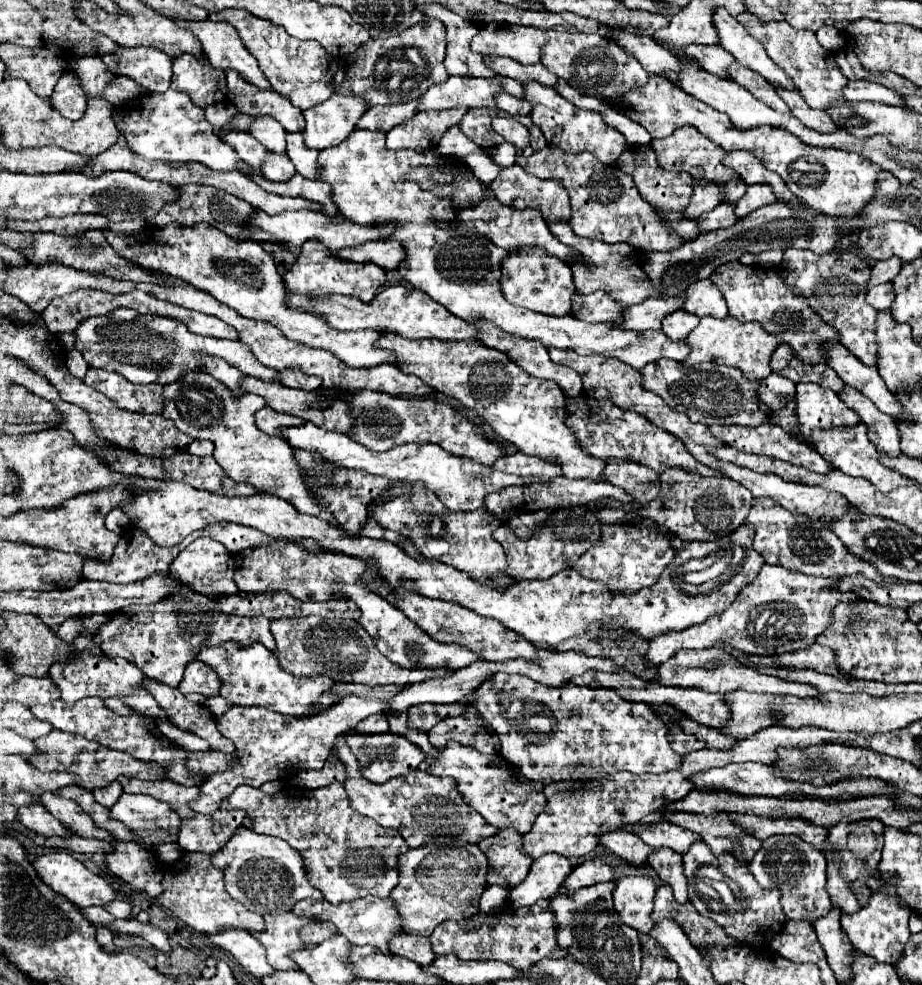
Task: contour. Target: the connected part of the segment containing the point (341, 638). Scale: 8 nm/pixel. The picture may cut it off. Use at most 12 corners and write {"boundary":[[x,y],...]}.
{"boundary":[[353,619],[271,621],[275,657],[303,677],[407,685],[453,675],[401,669]]}

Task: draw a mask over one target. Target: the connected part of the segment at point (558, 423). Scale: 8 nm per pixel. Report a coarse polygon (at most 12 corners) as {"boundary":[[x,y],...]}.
{"boundary":[[379,331],[397,367],[519,451],[603,481],[565,395],[477,341]]}

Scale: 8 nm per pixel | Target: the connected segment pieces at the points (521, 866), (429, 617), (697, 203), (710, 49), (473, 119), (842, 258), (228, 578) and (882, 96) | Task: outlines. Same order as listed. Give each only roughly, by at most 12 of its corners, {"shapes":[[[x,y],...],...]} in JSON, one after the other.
{"shapes":[[[513,829],[483,839],[487,883],[513,889],[527,877],[531,857]],[[407,589],[399,609],[440,643],[483,661],[535,657],[535,647],[475,611]],[[723,183],[695,185],[687,217],[697,219],[723,203]],[[687,45],[681,51],[705,71],[727,77],[735,57],[721,45]],[[495,107],[469,109],[459,129],[481,149],[501,143],[493,117],[505,113]],[[787,249],[795,295],[865,365],[877,363],[871,265],[845,249]],[[211,537],[179,553],[169,571],[197,593],[237,593],[233,557]],[[847,81],[847,101],[903,107],[895,91],[871,81]]]}

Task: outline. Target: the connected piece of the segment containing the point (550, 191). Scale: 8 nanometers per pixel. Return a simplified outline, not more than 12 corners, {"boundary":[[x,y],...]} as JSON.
{"boundary":[[507,167],[491,189],[503,205],[569,221],[567,189]]}

